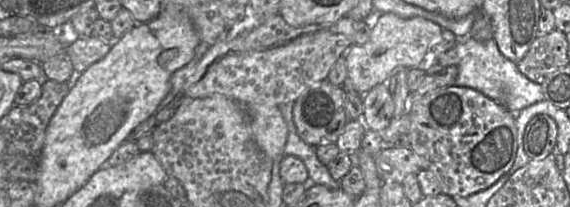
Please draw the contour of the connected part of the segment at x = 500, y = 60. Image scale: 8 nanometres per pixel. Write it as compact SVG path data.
M473 37L459 38L466 47L466 54L460 60L455 86L475 89L500 103L513 114L519 113L544 99L541 84L528 79L518 69L517 63L507 59L499 50L494 39L478 41Z

